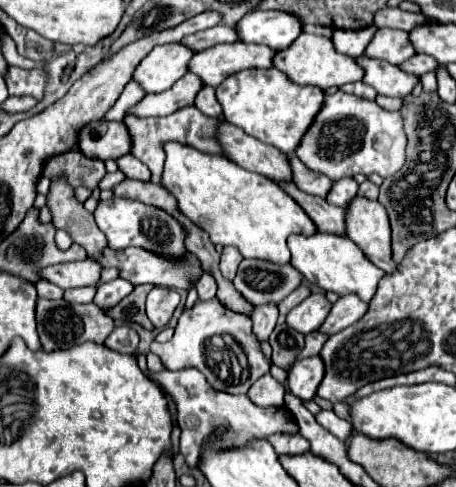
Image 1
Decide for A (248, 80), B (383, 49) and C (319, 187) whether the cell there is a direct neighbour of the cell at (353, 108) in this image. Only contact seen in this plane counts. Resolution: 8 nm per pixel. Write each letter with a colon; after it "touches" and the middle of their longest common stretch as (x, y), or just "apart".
A: touches (312, 123)
B: apart
C: touches (312, 168)

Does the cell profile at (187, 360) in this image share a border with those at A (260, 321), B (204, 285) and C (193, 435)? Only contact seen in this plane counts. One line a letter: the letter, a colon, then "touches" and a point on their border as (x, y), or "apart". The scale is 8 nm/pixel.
A: touches (252, 331)
B: touches (206, 299)
C: touches (206, 380)

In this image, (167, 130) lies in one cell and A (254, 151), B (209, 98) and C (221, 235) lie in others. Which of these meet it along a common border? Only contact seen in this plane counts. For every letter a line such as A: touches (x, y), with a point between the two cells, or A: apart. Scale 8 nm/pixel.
A: touches (216, 138)
B: touches (204, 113)
C: touches (182, 143)

